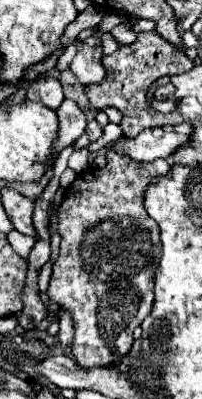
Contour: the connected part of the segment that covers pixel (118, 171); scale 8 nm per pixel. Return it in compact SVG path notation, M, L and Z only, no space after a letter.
M106 147L108 153L108 163L106 167L102 169L90 169L90 171L84 171L80 173L68 189L64 193L64 201L60 205L60 223L58 223L58 231L60 231L60 237L62 237L62 245L60 245L60 255L58 259L54 261L54 273L52 273L52 279L50 279L50 285L46 289L46 295L56 301L62 309L66 309L72 319L74 319L74 343L72 343L72 353L78 361L80 367L84 369L94 369L98 365L118 365L118 361L122 361L122 357L126 357L126 353L130 353L130 347L132 347L132 333L134 329L144 321L144 317L148 317L150 309L152 309L152 303L154 303L154 273L156 273L156 267L158 267L158 261L160 261L160 253L162 253L162 245L160 245L160 229L156 229L156 221L152 221L152 217L146 213L144 209L144 195L146 195L146 189L150 185L150 181L156 181L158 177L166 175L170 171L170 163L166 159L158 159L158 161L148 161L148 163L142 163L142 161L130 161L130 157L118 157L118 151L114 151L114 147Z

